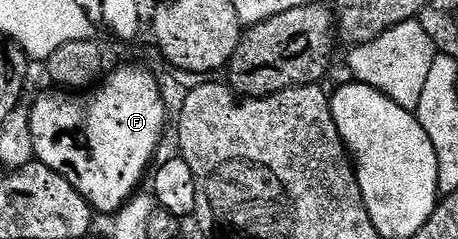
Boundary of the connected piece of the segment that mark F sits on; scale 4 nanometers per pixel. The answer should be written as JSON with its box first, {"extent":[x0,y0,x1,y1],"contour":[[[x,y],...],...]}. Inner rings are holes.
{"extent":[30,68,167,214],"contour":[[[119,68],[105,80],[78,94],[67,90],[41,93],[35,104],[30,105],[31,129],[35,160],[64,176],[87,199],[96,213],[114,214],[122,204],[126,204],[140,191],[142,184],[139,183],[142,182],[147,167],[148,172],[152,167],[151,159],[154,158],[155,151],[163,140],[163,131],[167,128],[167,104],[163,101],[163,92],[159,89],[154,74],[143,68]]]}

